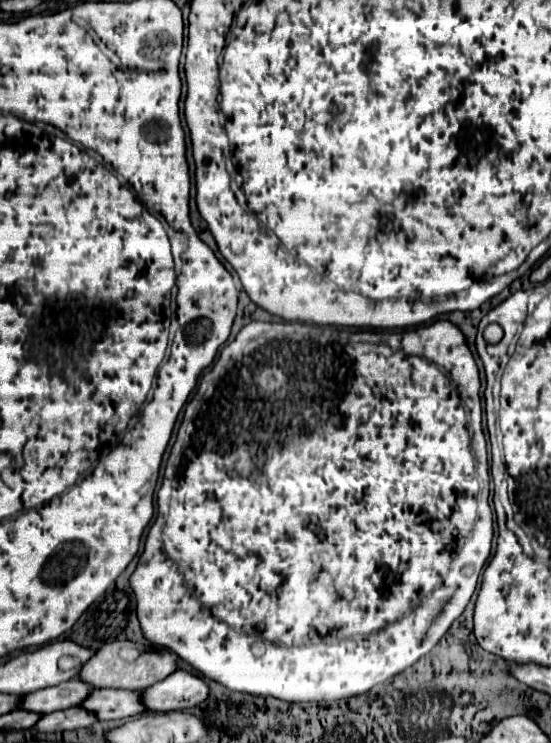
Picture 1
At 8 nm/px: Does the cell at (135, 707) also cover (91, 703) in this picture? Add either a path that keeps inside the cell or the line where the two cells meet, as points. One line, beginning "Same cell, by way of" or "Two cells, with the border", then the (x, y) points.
Same cell, by way of (113, 699)

